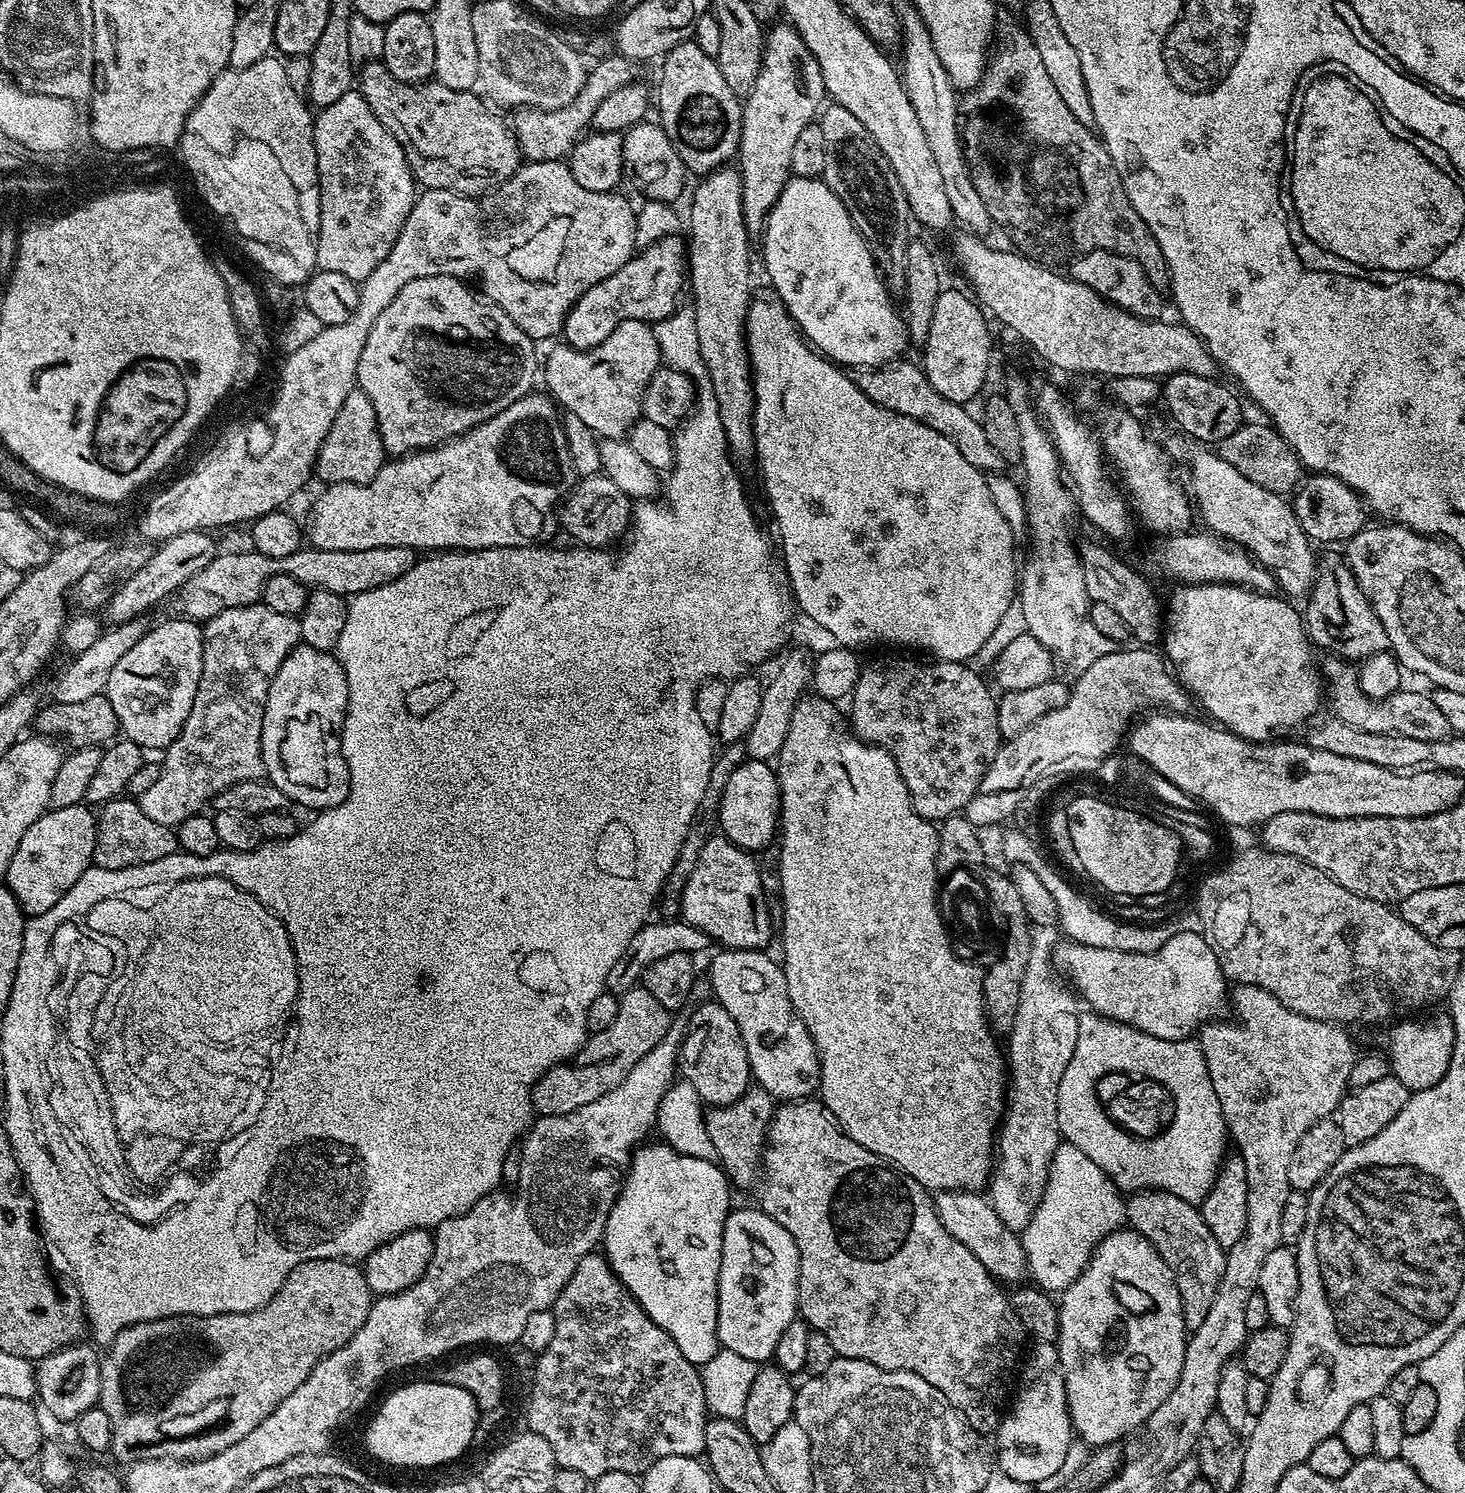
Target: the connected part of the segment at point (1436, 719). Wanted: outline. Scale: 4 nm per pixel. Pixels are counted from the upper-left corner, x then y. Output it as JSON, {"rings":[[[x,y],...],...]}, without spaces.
{"rings":[[[1335,658],[1322,664],[1322,676],[1326,681],[1326,700],[1332,703],[1331,711],[1342,722],[1350,722],[1350,726],[1358,726],[1360,730],[1370,730],[1374,734],[1394,734],[1406,738],[1422,738],[1423,740],[1442,740],[1449,735],[1446,714],[1438,710],[1431,695],[1423,696],[1420,692],[1401,690],[1385,700],[1371,700],[1360,689],[1360,678],[1357,669],[1347,659]]]}

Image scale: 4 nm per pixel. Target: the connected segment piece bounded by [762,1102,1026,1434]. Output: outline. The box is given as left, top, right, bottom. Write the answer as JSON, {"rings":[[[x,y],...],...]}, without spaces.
{"rings":[[[784,1102],[775,1109],[772,1122],[768,1125],[766,1143],[762,1149],[762,1184],[764,1180],[764,1201],[762,1207],[778,1226],[782,1226],[794,1238],[800,1255],[800,1273],[798,1274],[798,1316],[814,1332],[826,1334],[834,1345],[837,1357],[846,1360],[865,1360],[882,1370],[891,1372],[913,1372],[918,1378],[926,1378],[934,1390],[938,1390],[948,1401],[951,1408],[957,1408],[964,1415],[966,1422],[975,1432],[992,1434],[1000,1427],[1002,1413],[1005,1411],[1004,1395],[1008,1392],[1008,1383],[1013,1383],[1014,1373],[1022,1360],[1020,1347],[1026,1341],[1026,1333],[1018,1314],[1014,1314],[1009,1293],[1003,1292],[996,1277],[990,1275],[986,1266],[942,1226],[936,1213],[936,1206],[929,1189],[923,1188],[910,1174],[901,1172],[895,1164],[889,1164],[878,1154],[866,1150],[866,1146],[858,1146],[854,1138],[850,1138],[839,1127],[826,1111],[823,1103],[815,1102],[808,1106],[806,1102],[796,1105]]]}

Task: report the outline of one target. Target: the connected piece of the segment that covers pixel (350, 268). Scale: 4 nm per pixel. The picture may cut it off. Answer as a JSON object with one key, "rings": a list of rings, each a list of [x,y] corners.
{"rings":[[[359,90],[342,94],[342,98],[338,98],[338,102],[330,102],[330,106],[321,108],[315,113],[312,141],[316,151],[316,169],[320,179],[320,233],[318,234],[318,246],[316,247],[317,269],[322,272],[346,274],[346,278],[363,282],[366,278],[370,278],[370,274],[374,274],[374,270],[378,270],[380,263],[388,257],[398,234],[402,230],[402,226],[406,222],[406,218],[410,214],[410,210],[416,204],[418,195],[416,179],[412,177],[412,171],[406,162],[404,147],[394,138],[394,134],[390,134],[390,130],[386,130],[386,126],[382,126],[382,122],[378,122],[378,118],[374,118],[374,110],[370,110],[366,98]]]}

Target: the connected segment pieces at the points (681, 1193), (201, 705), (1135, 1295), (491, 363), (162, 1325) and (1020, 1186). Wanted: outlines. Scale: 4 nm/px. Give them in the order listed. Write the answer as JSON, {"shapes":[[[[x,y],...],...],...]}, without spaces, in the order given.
{"shapes":[[[[665,1142],[652,1143],[645,1143],[635,1149],[632,1163],[626,1173],[624,1188],[620,1191],[620,1197],[624,1199],[624,1204],[615,1204],[610,1210],[602,1237],[602,1252],[608,1265],[612,1268],[613,1274],[623,1282],[628,1293],[643,1306],[649,1318],[658,1326],[662,1326],[662,1330],[666,1330],[666,1334],[670,1334],[670,1338],[674,1338],[674,1342],[678,1342],[678,1350],[682,1350],[682,1354],[690,1363],[703,1366],[706,1362],[710,1362],[710,1358],[714,1358],[714,1354],[721,1347],[720,1340],[716,1337],[716,1327],[718,1326],[718,1302],[720,1301],[722,1238],[724,1237],[724,1223],[730,1211],[730,1205],[728,1205],[730,1181],[724,1175],[724,1169],[720,1167],[719,1163],[683,1156]]],[[[263,602],[238,606],[237,608],[227,608],[222,610],[214,618],[210,618],[203,625],[204,630],[204,661],[202,662],[202,678],[198,678],[198,694],[194,694],[194,706],[190,706],[190,714],[178,734],[178,738],[172,743],[172,747],[163,753],[164,760],[160,764],[160,777],[150,790],[146,790],[139,796],[138,803],[140,809],[148,817],[154,818],[154,822],[162,822],[167,828],[175,829],[186,818],[197,815],[200,808],[207,800],[212,800],[216,795],[227,793],[228,789],[240,784],[243,780],[259,780],[265,775],[264,759],[262,758],[262,718],[264,717],[264,703],[268,697],[268,691],[272,685],[274,674],[278,674],[278,666],[292,652],[297,644],[301,643],[300,621],[292,614],[278,614],[273,608],[267,608]]],[[[1121,1226],[1097,1244],[1082,1274],[1059,1297],[1058,1307],[1060,1339],[1055,1346],[1062,1362],[1066,1402],[1075,1435],[1088,1446],[1123,1441],[1123,1436],[1147,1425],[1182,1374],[1186,1329],[1172,1271],[1141,1232]]],[[[443,274],[414,278],[410,282],[406,282],[406,286],[402,286],[402,290],[398,290],[398,294],[394,294],[394,302],[390,302],[390,306],[386,306],[386,310],[382,310],[378,314],[374,326],[370,326],[368,337],[362,346],[361,357],[358,358],[356,382],[359,391],[364,392],[366,398],[370,398],[370,402],[374,406],[380,427],[380,437],[384,443],[384,451],[389,457],[407,456],[410,452],[418,452],[422,448],[431,448],[445,440],[462,436],[465,432],[483,424],[485,420],[499,414],[503,408],[510,406],[515,400],[529,395],[530,388],[520,383],[523,382],[524,371],[527,370],[528,363],[532,360],[532,347],[534,347],[532,337],[520,329],[496,304],[479,295],[476,297],[464,284],[467,283],[459,276],[445,276]]],[[[347,1259],[307,1260],[305,1264],[294,1266],[294,1270],[290,1270],[286,1282],[282,1282],[280,1289],[264,1303],[263,1308],[255,1308],[249,1312],[219,1312],[213,1316],[167,1316],[157,1320],[138,1322],[123,1328],[112,1339],[111,1344],[107,1345],[105,1352],[108,1353],[103,1353],[100,1361],[98,1407],[105,1411],[109,1418],[111,1454],[113,1453],[116,1456],[129,1455],[128,1457],[131,1457],[133,1454],[143,1453],[145,1449],[142,1447],[142,1442],[150,1442],[150,1440],[156,1440],[160,1436],[170,1438],[170,1434],[177,1436],[181,1442],[188,1442],[188,1434],[190,1434],[190,1442],[199,1437],[210,1435],[227,1438],[231,1432],[233,1441],[246,1438],[246,1434],[250,1434],[250,1430],[254,1430],[254,1426],[258,1426],[258,1422],[262,1418],[270,1415],[287,1396],[294,1394],[294,1390],[298,1390],[298,1386],[302,1386],[302,1382],[306,1382],[306,1378],[314,1370],[314,1366],[318,1366],[320,1360],[325,1360],[331,1352],[342,1347],[359,1330],[362,1322],[366,1322],[366,1318],[372,1309],[374,1297],[371,1290],[366,1286],[363,1267],[356,1265],[355,1268],[354,1265],[348,1263],[352,1262]]],[[[1017,867],[1011,877],[1014,886],[1018,886],[1018,894],[1022,894],[1022,902],[1026,902],[1028,919],[1036,929],[1032,933],[1032,957],[1022,982],[1014,1026],[1006,1036],[1010,1083],[1006,1088],[1002,1123],[998,1128],[998,1159],[990,1173],[990,1203],[998,1218],[1002,1218],[1004,1227],[1020,1234],[1042,1198],[1054,1150],[1058,1150],[1062,1143],[1058,1126],[1058,1085],[1062,1082],[1066,1066],[1070,1066],[1074,1046],[1078,1046],[1082,1004],[1067,983],[1057,988],[1056,980],[1052,977],[1049,960],[1050,953],[1058,943],[1058,921],[1050,890],[1042,886],[1042,878],[1038,878],[1038,874],[1029,868]]]]}

